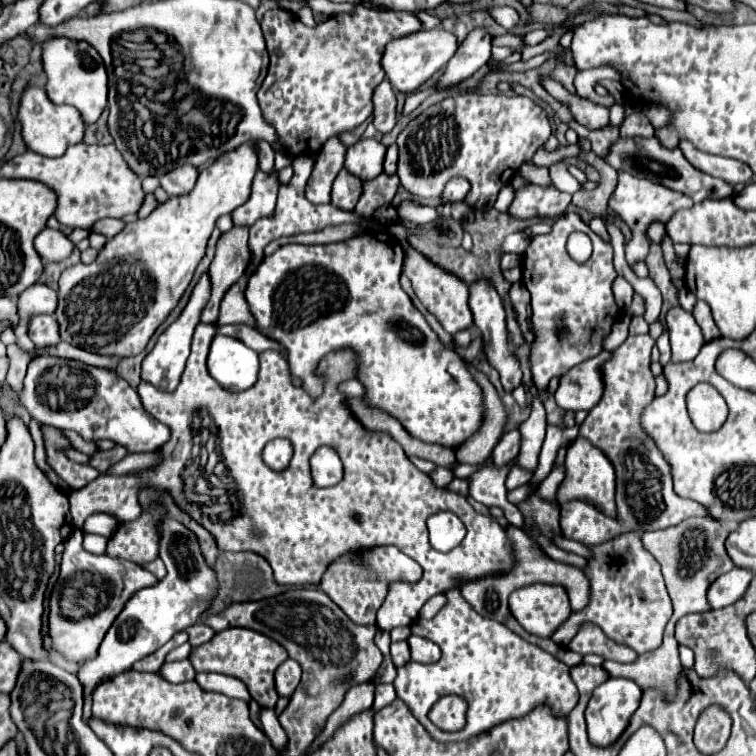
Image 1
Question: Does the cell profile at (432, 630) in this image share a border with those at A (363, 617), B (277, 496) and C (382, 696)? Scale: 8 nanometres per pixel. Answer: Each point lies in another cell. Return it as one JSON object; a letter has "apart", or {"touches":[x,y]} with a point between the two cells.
{"A":"apart","B":{"touches":[452,589]},"C":{"touches":[395,689]}}

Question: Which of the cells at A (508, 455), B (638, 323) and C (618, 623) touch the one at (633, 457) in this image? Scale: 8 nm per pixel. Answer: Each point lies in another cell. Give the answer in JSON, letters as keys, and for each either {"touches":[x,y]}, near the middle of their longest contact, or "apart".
{"A":"apart","B":{"touches":[638,334]},"C":{"touches":[616,537]}}

